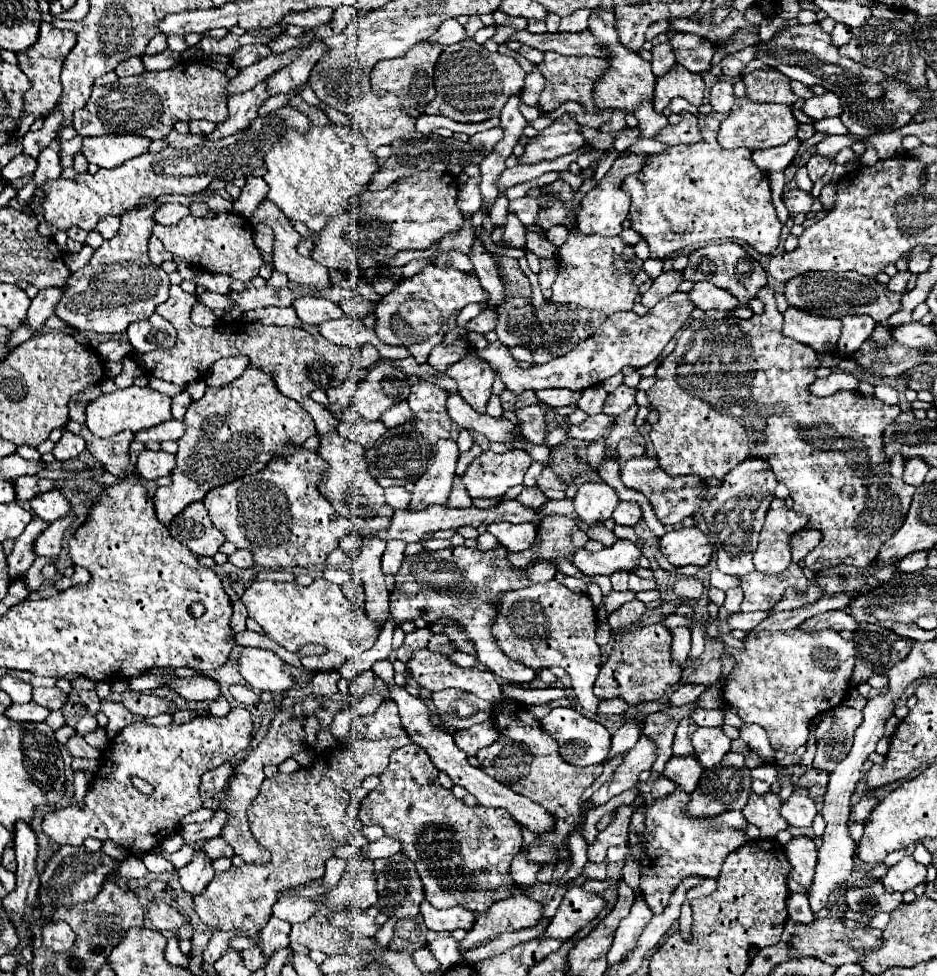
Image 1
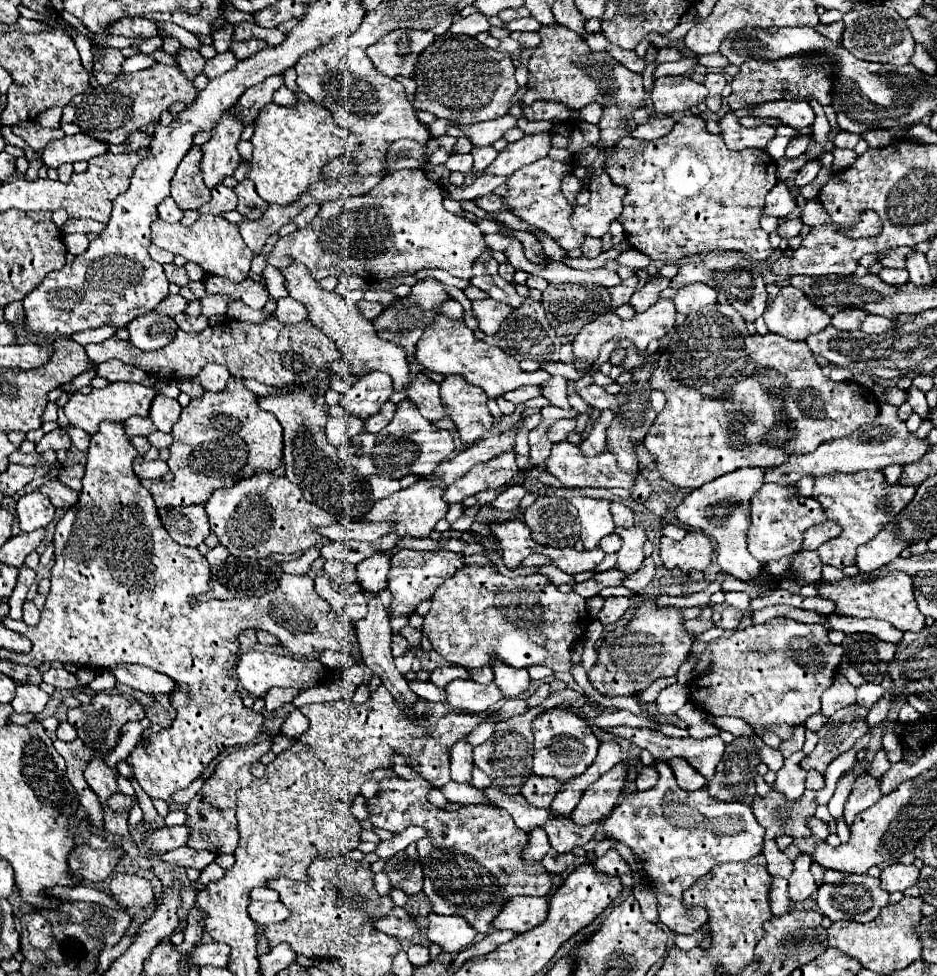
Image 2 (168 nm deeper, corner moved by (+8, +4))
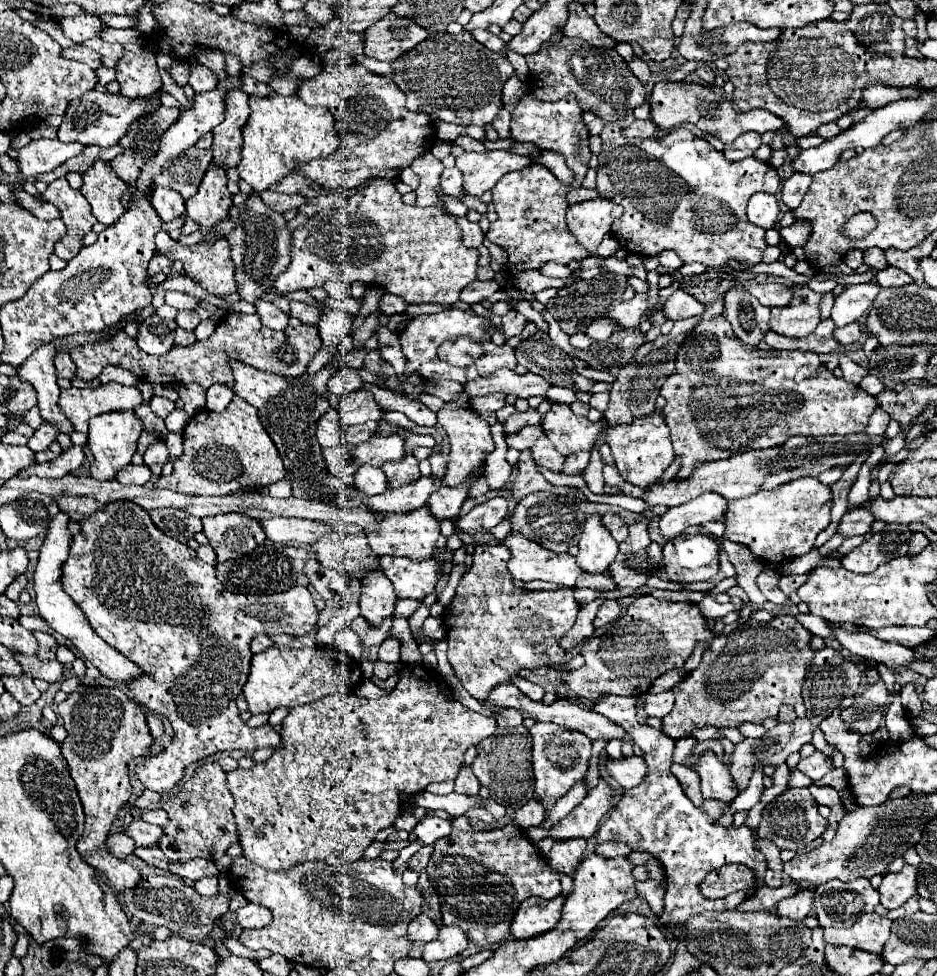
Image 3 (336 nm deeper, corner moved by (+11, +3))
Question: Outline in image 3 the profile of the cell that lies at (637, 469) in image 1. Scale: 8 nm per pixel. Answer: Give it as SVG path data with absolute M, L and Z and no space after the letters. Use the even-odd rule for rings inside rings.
M547 436L539 438L539 440L535 442L535 446L531 448L531 452L533 452L533 460L537 462L537 466L547 468L547 470L557 472L557 474L561 474L561 472L563 472L565 456L563 456L563 454L559 454L559 452L555 450L555 446L549 442L549 438L547 438Z

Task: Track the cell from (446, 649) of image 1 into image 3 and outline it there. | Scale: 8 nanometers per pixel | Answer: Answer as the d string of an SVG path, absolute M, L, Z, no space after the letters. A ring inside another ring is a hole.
M357 616L357 618L351 622L351 628L359 634L363 646L373 646L373 644L379 646L379 644L387 638L387 634L391 632L391 626L393 626L393 618L383 620L379 626L371 624L371 622L365 620L363 616Z

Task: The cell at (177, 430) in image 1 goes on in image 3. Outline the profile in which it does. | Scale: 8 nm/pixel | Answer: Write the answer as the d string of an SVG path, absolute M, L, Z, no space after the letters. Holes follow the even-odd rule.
M159 440L155 444L151 444L145 454L143 454L143 460L145 460L145 466L151 466L151 464L165 464L169 458L169 450L167 450L167 444L165 440Z

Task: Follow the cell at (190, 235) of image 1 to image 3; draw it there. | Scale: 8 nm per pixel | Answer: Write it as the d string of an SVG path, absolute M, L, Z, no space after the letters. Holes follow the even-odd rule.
M159 230L155 236L155 244L157 244L157 252L167 256L173 262L183 262L183 270L185 276L189 276L191 280L195 280L199 286L203 286L207 292L211 294L231 294L237 292L237 280L235 280L235 264L231 258L231 244L227 242L227 238L219 238L213 244L195 244L195 246L183 246L177 240L173 240L169 236L169 232Z

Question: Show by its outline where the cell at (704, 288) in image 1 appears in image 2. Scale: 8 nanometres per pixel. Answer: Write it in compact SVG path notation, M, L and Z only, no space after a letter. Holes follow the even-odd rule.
M704 283L686 285L686 287L678 289L678 293L674 295L676 311L684 313L684 315L692 315L712 303L716 303L716 291Z

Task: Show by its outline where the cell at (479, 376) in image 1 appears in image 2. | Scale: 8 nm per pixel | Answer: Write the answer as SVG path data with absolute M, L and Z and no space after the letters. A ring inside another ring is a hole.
M450 375L440 385L446 417L454 421L462 445L478 441L494 423L488 411L488 395L480 387L472 387L460 375Z

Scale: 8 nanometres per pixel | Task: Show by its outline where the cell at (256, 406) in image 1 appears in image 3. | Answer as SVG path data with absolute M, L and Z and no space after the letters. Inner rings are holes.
M233 396L223 412L201 410L183 430L183 454L173 460L173 474L157 480L155 488L169 488L187 496L225 496L239 488L267 486L283 480L285 468L279 452L259 422L259 412L241 396Z

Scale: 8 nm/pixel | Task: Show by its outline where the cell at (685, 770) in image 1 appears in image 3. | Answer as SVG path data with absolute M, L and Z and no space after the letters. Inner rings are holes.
M673 764L671 772L679 780L679 784L681 784L683 792L689 796L689 800L695 806L699 806L703 802L703 796L701 796L701 790L699 790L699 774L693 768L685 766L685 764Z

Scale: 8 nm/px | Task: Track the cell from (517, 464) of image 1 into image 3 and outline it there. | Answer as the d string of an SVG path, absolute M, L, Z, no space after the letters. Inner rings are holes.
M479 468L475 470L465 482L461 482L459 486L441 486L437 488L433 494L431 494L431 500L427 500L427 506L431 510L431 514L439 520L445 520L445 518L457 518L459 516L459 510L467 498L467 492L471 488L471 484L475 480L481 480L485 478L485 470Z

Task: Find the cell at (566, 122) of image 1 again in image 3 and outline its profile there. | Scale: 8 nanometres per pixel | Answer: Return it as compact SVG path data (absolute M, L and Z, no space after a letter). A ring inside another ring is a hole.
M491 150L485 154L465 152L457 158L457 168L463 172L463 190L471 196L481 196L491 190L505 172L527 168L531 162L531 156L513 154L509 150Z

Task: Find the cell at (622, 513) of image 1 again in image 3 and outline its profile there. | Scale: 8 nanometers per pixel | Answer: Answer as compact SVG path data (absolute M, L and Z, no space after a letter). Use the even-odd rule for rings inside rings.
M605 514L603 516L603 524L607 526L607 530L611 532L611 536L617 540L617 542L623 542L627 538L627 524L625 520L619 516L619 514Z

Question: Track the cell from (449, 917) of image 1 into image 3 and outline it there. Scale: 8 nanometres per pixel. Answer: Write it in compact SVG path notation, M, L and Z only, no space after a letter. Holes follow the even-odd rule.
M439 926L439 936L425 944L423 960L447 960L461 954L467 948L467 934L459 926Z

